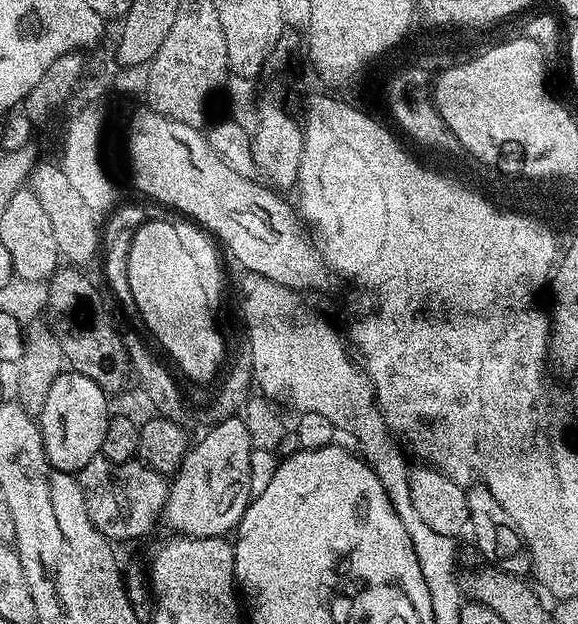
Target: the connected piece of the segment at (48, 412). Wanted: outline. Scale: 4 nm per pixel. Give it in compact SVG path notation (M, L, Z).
M65 369L55 377L39 416L43 450L51 466L60 471L76 473L87 465L87 461L98 458L103 433L107 433L111 418L108 402L110 400L105 391L99 389L91 377L83 377L83 373Z

